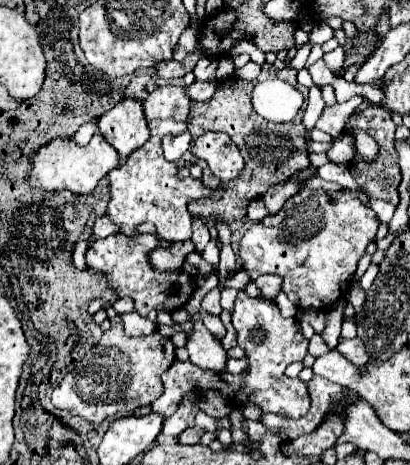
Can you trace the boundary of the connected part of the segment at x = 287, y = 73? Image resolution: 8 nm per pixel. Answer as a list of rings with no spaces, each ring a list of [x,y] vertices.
[[[284,68],[284,70],[278,70],[278,78],[280,80],[284,80],[284,82],[288,82],[288,84],[292,84],[292,86],[296,86],[296,88],[300,88],[302,92],[304,92],[304,96],[308,96],[306,94],[306,88],[302,88],[298,82],[296,82],[296,70],[292,70],[292,68]]]

